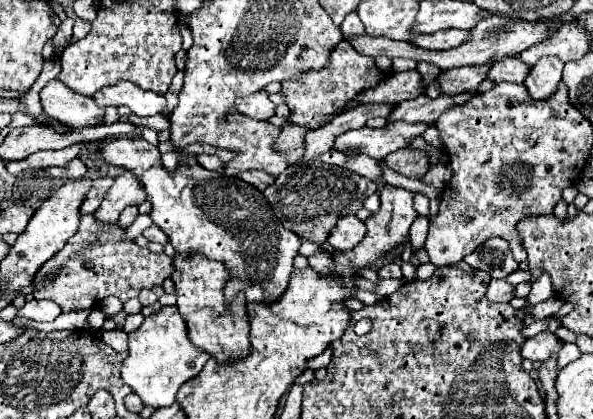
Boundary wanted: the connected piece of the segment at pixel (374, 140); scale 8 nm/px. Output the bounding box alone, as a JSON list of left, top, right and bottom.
[335,120,431,160]

